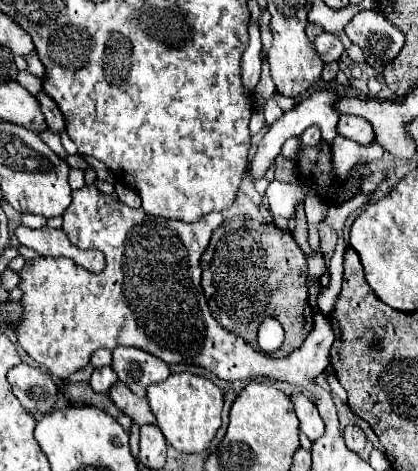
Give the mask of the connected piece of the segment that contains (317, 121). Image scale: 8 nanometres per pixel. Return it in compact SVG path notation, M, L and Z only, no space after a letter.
M317 89L317 91L311 91L309 97L301 99L291 111L285 111L271 127L269 131L263 135L261 143L259 143L259 149L257 149L257 155L249 167L249 175L253 181L261 179L265 175L265 171L269 169L269 165L273 163L273 159L281 153L281 145L289 139L289 137L299 137L307 127L311 125L319 125L321 133L323 133L323 139L325 141L333 141L335 135L337 135L337 121L339 121L339 111L335 109L335 103L341 95L335 91L335 89Z

